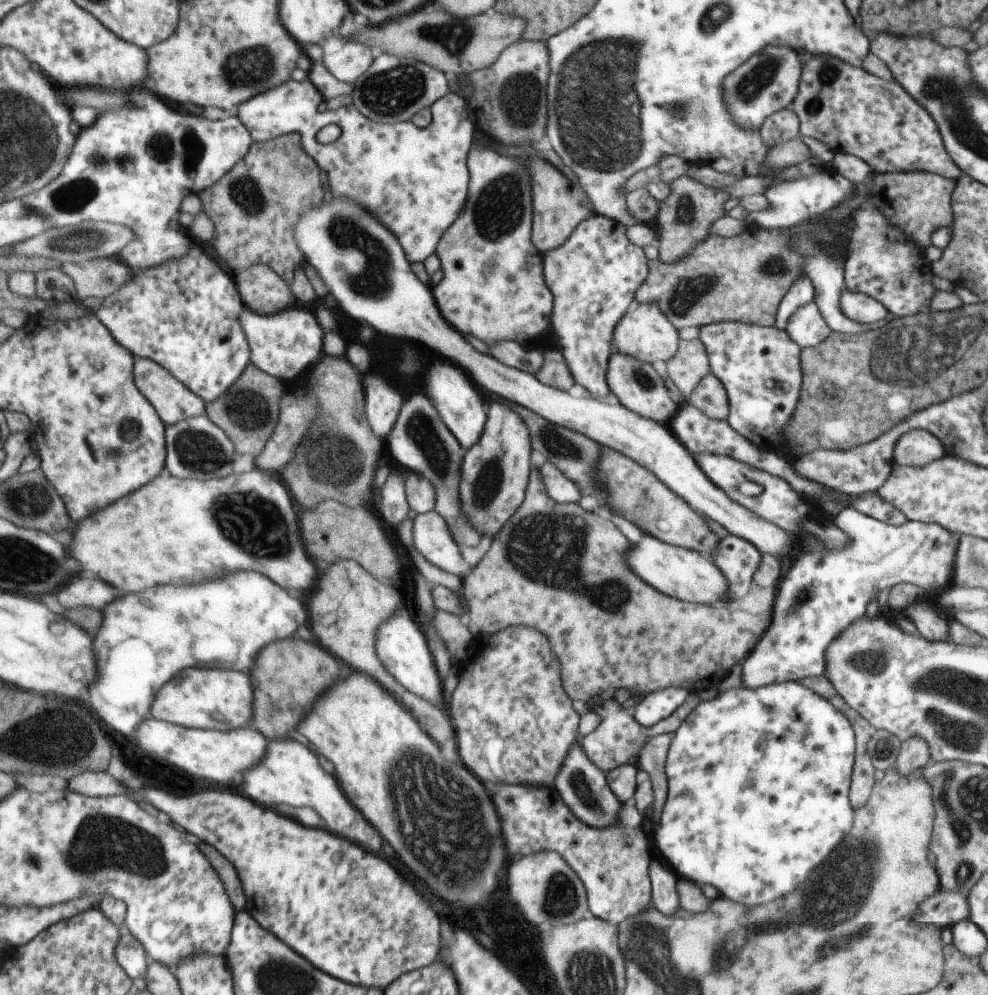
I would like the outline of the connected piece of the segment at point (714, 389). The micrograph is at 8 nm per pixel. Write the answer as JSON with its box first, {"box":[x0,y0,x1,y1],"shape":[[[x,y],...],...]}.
{"box":[687,372,728,421],"shape":[[[708,372],[692,390],[687,399],[697,410],[700,410],[707,418],[725,421],[728,416],[728,399],[723,384],[715,376]]]}

